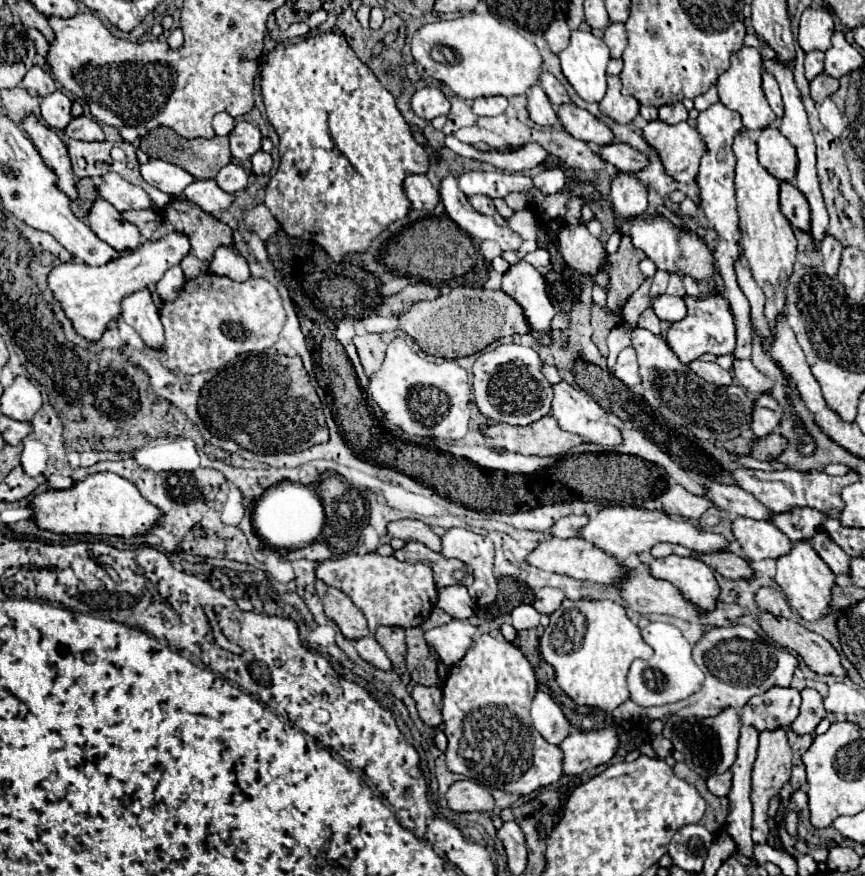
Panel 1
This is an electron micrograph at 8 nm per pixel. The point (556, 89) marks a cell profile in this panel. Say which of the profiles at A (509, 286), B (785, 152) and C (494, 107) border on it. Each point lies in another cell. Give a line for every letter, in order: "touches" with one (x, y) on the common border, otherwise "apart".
A: apart
B: apart
C: apart

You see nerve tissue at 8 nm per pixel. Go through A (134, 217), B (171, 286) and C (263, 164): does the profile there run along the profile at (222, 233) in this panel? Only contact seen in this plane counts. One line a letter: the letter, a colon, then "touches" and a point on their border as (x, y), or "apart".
A: touches (162, 217)
B: apart
C: apart

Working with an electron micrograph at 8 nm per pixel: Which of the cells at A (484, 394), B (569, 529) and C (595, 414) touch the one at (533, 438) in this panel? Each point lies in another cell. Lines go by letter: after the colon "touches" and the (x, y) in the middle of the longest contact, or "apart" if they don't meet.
A: touches (519, 425)
B: apart
C: touches (565, 429)

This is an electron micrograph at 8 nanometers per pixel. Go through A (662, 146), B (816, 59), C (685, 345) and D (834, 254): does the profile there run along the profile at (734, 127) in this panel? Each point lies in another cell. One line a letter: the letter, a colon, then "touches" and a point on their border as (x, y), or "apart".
A: touches (704, 154)
B: apart
C: touches (735, 329)
D: apart

